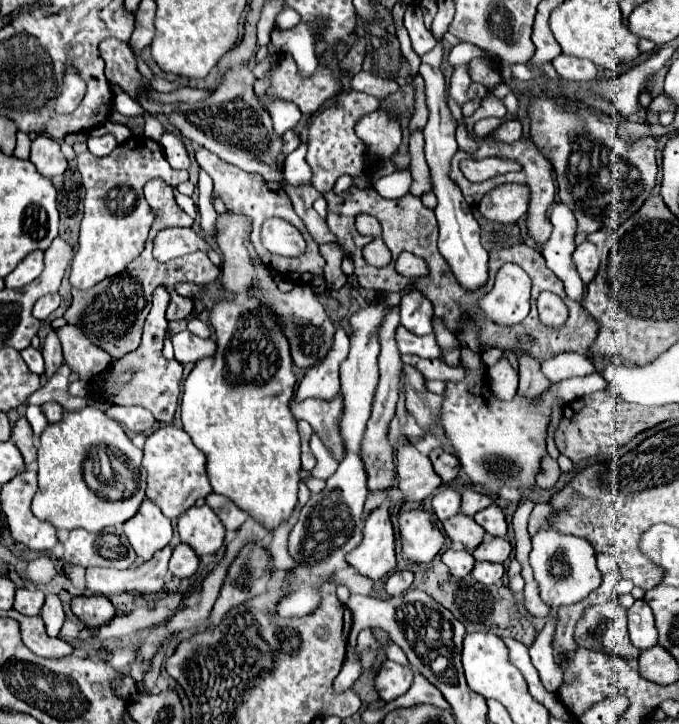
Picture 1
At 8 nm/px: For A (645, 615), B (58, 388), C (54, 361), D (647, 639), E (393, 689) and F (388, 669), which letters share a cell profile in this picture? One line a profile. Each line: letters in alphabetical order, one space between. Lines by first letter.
A D
B
C
E F

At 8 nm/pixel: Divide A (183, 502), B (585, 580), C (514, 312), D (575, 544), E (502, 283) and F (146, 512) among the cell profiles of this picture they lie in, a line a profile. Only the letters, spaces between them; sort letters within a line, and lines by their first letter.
A
B D
C E
F

